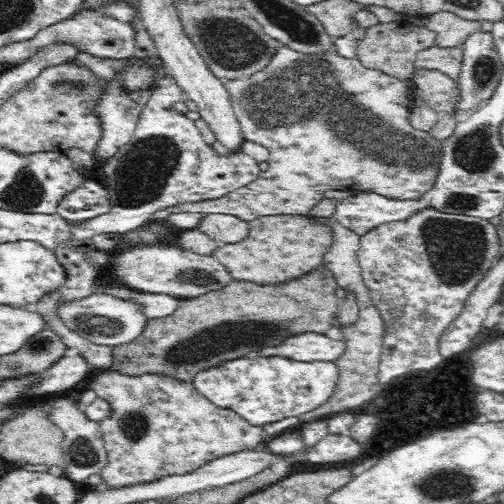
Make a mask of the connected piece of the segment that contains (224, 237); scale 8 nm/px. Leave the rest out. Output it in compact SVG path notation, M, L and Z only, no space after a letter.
M208 214L198 220L197 230L204 232L215 243L235 244L246 238L248 223L228 214Z

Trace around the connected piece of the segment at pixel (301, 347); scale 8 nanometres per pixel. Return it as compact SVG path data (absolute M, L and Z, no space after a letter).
M302 332L283 337L278 344L262 348L251 356L284 357L298 362L335 361L342 352L344 352L344 341L330 339L322 333Z

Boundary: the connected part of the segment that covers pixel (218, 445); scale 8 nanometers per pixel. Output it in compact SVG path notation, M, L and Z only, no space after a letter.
M102 370L92 379L89 375L86 378L90 390L96 393L97 398L110 403L110 414L100 421L102 440L110 457L110 464L100 472L102 489L122 488L186 474L211 460L238 452L254 451L260 442L267 441L262 427L252 427L236 412L214 406L198 394L191 381L184 383L154 374L132 377L110 370Z

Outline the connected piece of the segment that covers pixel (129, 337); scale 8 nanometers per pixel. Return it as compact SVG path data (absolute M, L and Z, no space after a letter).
M96 292L90 296L68 297L67 299L61 297L52 309L68 329L94 344L111 347L134 340L142 332L147 322L141 314L141 307L138 304Z

